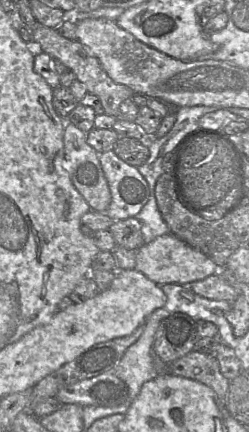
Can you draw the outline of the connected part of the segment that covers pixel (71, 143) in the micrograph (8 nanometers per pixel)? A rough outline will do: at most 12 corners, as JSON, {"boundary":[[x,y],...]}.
{"boundary":[[70,122],[64,154],[75,188],[91,210],[112,197],[100,154]]}

